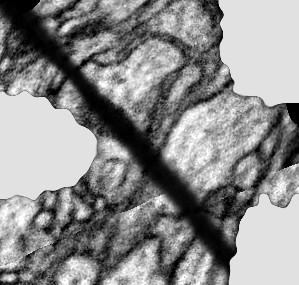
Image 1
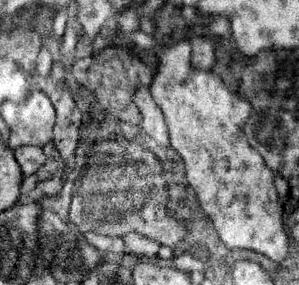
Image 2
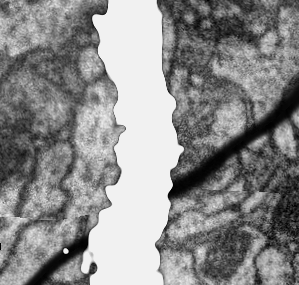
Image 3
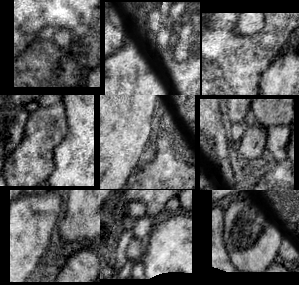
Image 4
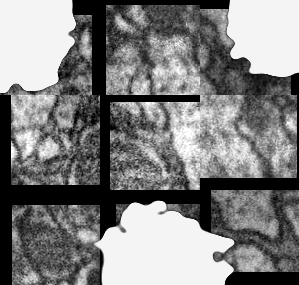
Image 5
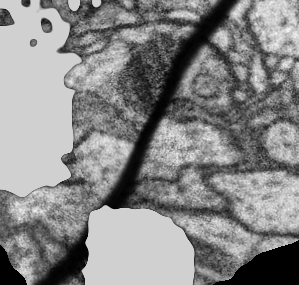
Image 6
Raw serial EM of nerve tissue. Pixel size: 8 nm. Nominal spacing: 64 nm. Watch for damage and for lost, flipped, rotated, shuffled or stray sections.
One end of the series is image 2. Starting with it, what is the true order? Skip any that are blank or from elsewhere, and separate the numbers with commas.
2, 5, 4, 3, 6, 1

